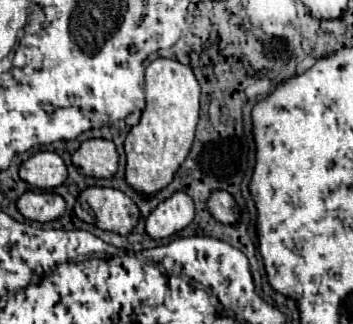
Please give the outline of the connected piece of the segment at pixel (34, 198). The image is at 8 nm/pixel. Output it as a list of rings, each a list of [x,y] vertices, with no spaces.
[[[24,192],[16,202],[18,212],[36,222],[50,222],[64,214],[66,202],[62,196],[52,192]]]

